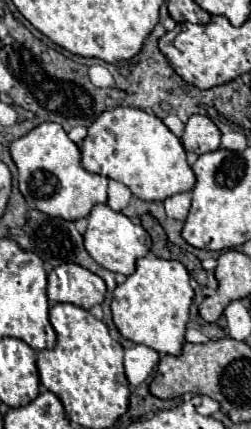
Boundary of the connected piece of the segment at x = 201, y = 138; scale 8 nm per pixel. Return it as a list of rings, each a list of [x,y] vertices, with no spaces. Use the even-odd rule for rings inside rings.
[[[191,115],[187,125],[185,125],[181,143],[183,143],[185,151],[193,151],[193,153],[201,155],[201,153],[219,149],[221,133],[219,133],[219,129],[215,127],[215,123],[209,117]]]

